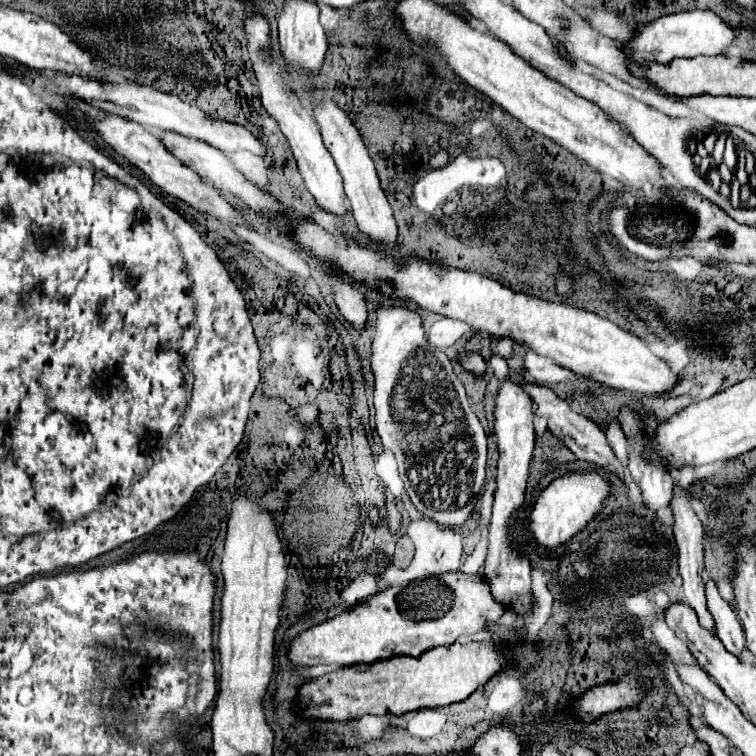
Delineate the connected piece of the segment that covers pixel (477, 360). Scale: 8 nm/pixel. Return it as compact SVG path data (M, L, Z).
M460 352L458 362L466 372L470 372L478 378L482 378L486 374L486 360L478 352Z

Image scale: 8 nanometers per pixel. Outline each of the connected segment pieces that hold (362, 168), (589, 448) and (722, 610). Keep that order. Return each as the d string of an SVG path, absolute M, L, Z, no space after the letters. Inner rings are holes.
M326 100L314 108L314 118L320 124L324 146L332 154L336 168L344 180L344 192L350 200L350 210L358 222L360 232L364 232L366 236L370 236L372 240L378 240L378 242L394 242L396 240L396 222L392 216L392 208L386 200L384 190L380 188L380 180L376 176L374 162L372 162L364 142L360 140L360 134L358 134L356 126L352 124L350 116L342 108L338 108L332 100Z
M524 382L524 390L528 390L528 396L532 398L534 414L548 418L548 430L550 430L558 440L562 440L564 446L566 446L574 456L578 456L580 460L586 460L586 462L604 466L608 472L614 472L614 474L618 474L618 476L622 478L622 464L620 464L620 460L614 456L614 452L612 452L612 448L610 448L610 444L608 444L604 432L602 432L592 420L588 420L586 416L574 412L574 410L568 406L568 402L560 400L560 398L558 398L550 388L546 388L546 386L542 388L542 386L538 386L538 384L528 384L528 382Z
M712 578L706 580L706 604L708 604L708 610L714 618L714 628L716 628L716 634L720 638L720 642L724 644L724 648L728 652L740 656L740 652L744 648L742 624L738 622L730 604L720 596L720 592L716 588L716 582Z

